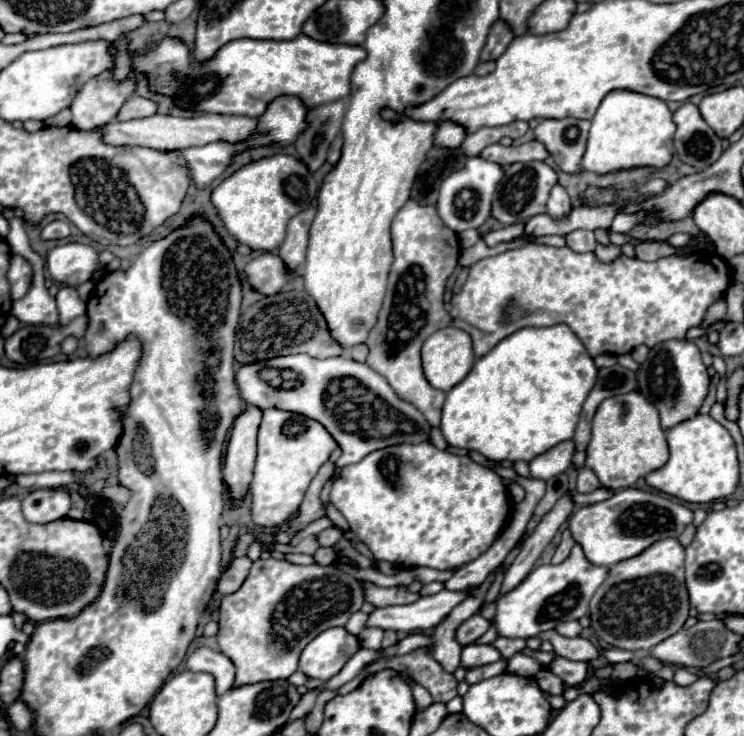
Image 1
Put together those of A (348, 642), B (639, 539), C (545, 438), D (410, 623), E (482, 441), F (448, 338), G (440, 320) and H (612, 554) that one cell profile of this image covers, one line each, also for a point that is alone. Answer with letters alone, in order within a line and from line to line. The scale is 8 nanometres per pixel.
A
B H
C E
D
F
G

